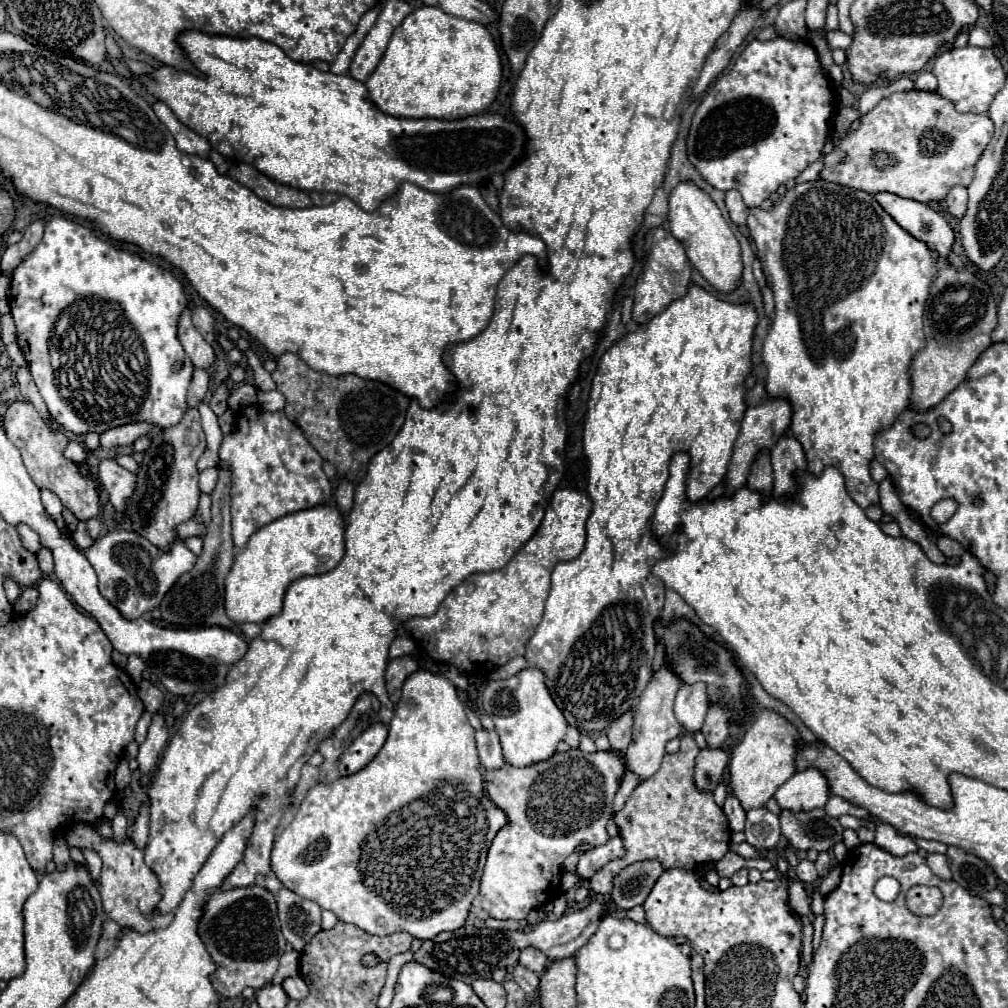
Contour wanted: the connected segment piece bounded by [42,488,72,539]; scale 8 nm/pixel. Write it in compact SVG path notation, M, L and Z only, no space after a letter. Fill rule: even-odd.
M44 488L44 490L42 490L42 504L44 504L48 516L54 518L56 526L60 526L60 532L72 539L72 534L67 529L64 518L62 518L62 502L58 500L58 496L56 496L52 490L46 490L46 488Z

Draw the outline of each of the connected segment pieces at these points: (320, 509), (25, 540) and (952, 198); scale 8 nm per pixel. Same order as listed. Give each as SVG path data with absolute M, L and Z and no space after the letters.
M314 506L286 514L252 534L248 546L236 556L226 576L224 610L236 624L256 622L280 614L286 588L296 580L312 574L326 574L336 568L344 556L344 516L336 506Z
M19 524L17 526L19 535L22 536L22 544L30 550L30 552L39 552L42 547L40 542L38 542L38 534L33 530L30 530L26 524Z
M956 186L948 192L946 196L946 204L948 204L948 212L954 216L954 218L962 218L966 214L966 206L968 206L968 194L966 194L966 188L962 186Z

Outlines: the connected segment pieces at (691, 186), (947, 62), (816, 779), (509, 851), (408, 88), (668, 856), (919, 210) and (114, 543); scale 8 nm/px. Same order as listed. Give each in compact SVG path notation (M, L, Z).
M692 180L680 182L672 188L668 198L668 224L674 238L678 238L686 252L692 266L700 270L700 274L720 292L730 292L740 284L742 276L742 258L740 258L740 244L730 230L728 222L724 220L716 202L698 188Z
M964 46L964 48L946 50L944 54L940 54L936 58L932 72L938 78L936 92L940 96L952 100L958 112L974 112L974 114L986 112L988 106L992 104L996 92L1006 82L1006 72L1004 72L1000 60L994 56L992 48Z
M814 768L796 772L774 794L780 810L792 810L792 812L824 808L828 796L830 790L826 778L822 772Z
M578 748L566 754L554 754L546 762L538 762L526 768L516 768L504 764L500 770L488 770L484 774L484 784L490 800L504 810L508 824L496 834L492 846L488 848L488 860L484 866L478 906L498 920L522 920L532 908L540 908L560 894L560 874L562 862L574 852L576 844L590 842L592 846L602 846L608 842L606 822L612 816L614 794L620 788L624 774L624 762L618 752L594 752L584 754Z
M422 6L406 16L406 20L394 30L382 62L376 66L372 76L366 80L370 100L390 116L402 118L440 118L456 120L484 112L496 98L502 82L502 60L490 32L464 18L446 14L438 6Z
M692 734L682 738L682 746L676 754L666 754L660 770L654 778L640 782L626 806L614 816L620 838L624 840L626 856L614 862L608 862L600 872L596 872L590 880L592 892L602 892L604 896L612 890L612 878L626 868L628 864L658 858L666 870L670 868L686 868L698 866L704 862L716 862L730 850L730 828L728 820L720 806L716 806L712 794L698 792L692 774L694 774L694 758L698 754L698 746Z
M878 192L874 198L904 230L908 230L914 238L924 240L942 258L952 250L954 234L940 212L922 202L900 198L890 192Z
M132 530L108 532L90 548L80 552L98 574L100 594L128 620L136 620L144 612L154 610L162 602L164 594L174 586L174 582L196 564L196 556L184 546L182 540L176 540L170 552L162 552Z

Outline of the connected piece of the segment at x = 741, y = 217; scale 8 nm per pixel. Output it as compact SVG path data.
M728 190L726 192L726 208L730 212L730 220L736 226L746 226L746 216L748 216L748 206L744 204L744 200L740 198L738 190Z

